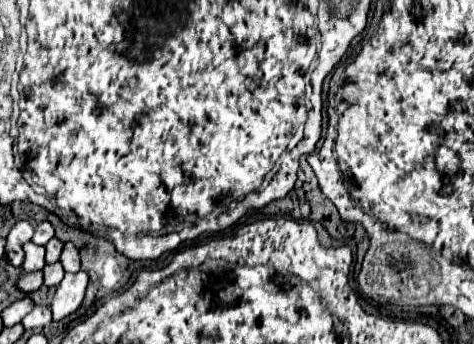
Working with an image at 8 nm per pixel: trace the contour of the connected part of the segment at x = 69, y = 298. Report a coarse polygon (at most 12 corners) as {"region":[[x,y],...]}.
{"region":[[66,273],[52,301],[54,321],[74,313],[86,295],[88,273]]}

